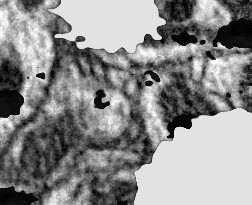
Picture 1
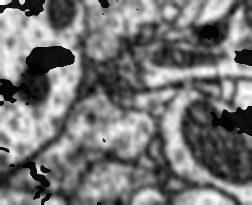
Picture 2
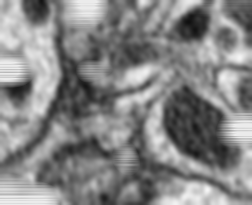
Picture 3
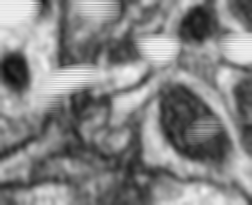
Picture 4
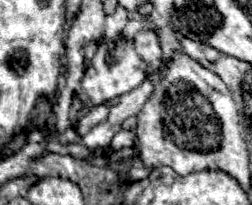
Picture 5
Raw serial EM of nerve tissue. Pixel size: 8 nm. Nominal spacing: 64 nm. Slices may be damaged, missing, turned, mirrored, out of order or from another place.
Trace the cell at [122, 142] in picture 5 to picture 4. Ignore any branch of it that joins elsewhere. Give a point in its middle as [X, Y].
[115, 145]

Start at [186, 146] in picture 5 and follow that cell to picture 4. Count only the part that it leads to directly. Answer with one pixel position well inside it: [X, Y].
[187, 131]

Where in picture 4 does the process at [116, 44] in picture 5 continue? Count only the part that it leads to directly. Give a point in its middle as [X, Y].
[125, 65]

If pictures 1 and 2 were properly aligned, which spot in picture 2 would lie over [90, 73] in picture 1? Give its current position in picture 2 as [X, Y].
[117, 96]

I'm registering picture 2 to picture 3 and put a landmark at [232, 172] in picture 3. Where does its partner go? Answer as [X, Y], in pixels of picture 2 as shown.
[244, 183]

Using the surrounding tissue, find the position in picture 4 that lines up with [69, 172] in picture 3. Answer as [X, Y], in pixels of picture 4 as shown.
[65, 172]

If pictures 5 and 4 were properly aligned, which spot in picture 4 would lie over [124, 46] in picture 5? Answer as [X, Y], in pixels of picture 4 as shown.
[127, 46]

